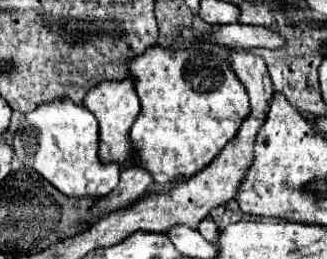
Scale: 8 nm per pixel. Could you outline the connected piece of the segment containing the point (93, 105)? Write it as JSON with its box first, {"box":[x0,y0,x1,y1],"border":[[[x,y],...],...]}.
{"box":[83,77,139,167],"border":[[[133,77],[123,81],[103,81],[95,89],[91,89],[83,105],[97,117],[99,121],[99,157],[103,163],[117,163],[119,167],[131,165],[131,145],[127,145],[127,133],[139,115],[139,97],[135,93]]]}

